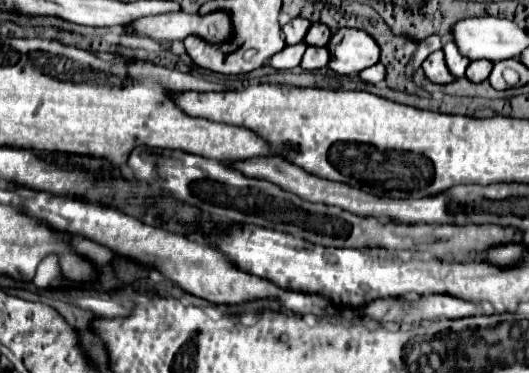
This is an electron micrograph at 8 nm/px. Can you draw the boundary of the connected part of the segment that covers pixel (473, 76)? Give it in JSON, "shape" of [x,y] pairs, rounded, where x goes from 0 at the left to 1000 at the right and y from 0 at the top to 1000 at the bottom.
{"shape":[[[890,164],[887,180],[883,180],[879,206],[887,217],[894,217],[894,223],[909,223],[909,217],[917,217],[924,206],[928,185],[932,185],[928,164]]]}

